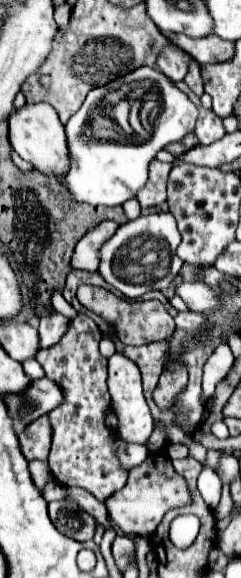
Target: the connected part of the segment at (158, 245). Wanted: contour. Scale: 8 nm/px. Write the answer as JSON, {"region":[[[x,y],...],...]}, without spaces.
{"region":[[[170,212],[138,216],[136,220],[122,224],[116,234],[100,248],[98,272],[110,286],[132,300],[152,290],[166,290],[182,268],[182,262],[176,256],[180,240],[182,238],[176,228],[176,220]]]}

